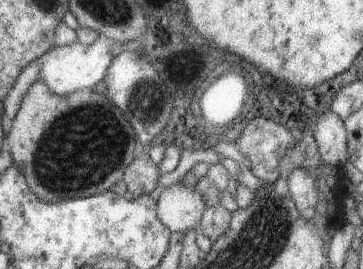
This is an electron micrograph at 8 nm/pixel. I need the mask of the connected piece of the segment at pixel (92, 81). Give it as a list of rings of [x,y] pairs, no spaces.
[[[99,36],[91,45],[83,45],[77,40],[69,45],[52,46],[37,57],[37,80],[46,84],[47,90],[55,96],[67,96],[81,89],[91,89],[105,76],[112,59],[111,39]]]

